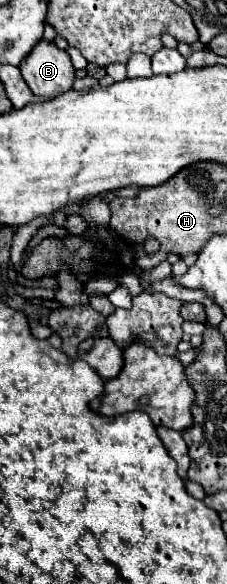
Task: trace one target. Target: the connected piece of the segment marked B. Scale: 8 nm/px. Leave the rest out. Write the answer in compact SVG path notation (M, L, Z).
M45 39L19 63L19 69L29 89L39 97L57 97L69 91L75 81L69 55Z

